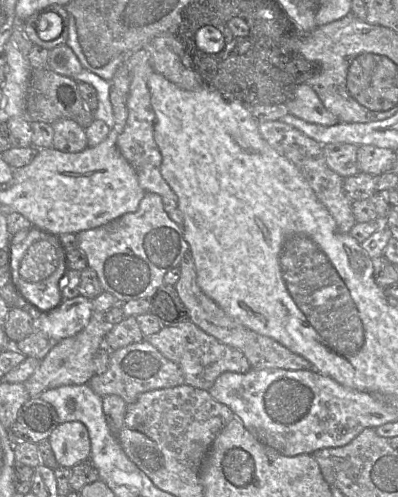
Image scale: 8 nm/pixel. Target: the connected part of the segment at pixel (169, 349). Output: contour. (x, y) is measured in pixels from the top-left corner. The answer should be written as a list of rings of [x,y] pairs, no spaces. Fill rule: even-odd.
[[[190,320],[175,326],[164,326],[158,333],[145,339],[165,358],[179,366],[185,384],[198,389],[209,391],[224,372],[246,373],[251,369],[246,356],[240,350],[220,342]]]

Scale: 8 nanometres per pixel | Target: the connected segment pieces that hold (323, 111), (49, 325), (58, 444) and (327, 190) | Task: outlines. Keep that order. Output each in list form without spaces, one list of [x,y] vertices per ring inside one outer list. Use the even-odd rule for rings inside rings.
[[[302,84],[292,100],[284,104],[288,113],[306,122],[332,126],[338,118],[325,108],[316,92],[307,84]]]
[[[78,295],[75,298],[63,299],[56,308],[41,314],[40,318],[35,320],[36,330],[58,342],[83,330],[92,316],[91,300]]]
[[[80,421],[59,423],[48,439],[60,466],[73,468],[90,458],[89,432]]]
[[[280,120],[259,122],[259,133],[275,151],[298,168],[313,189],[318,200],[326,207],[335,220],[338,230],[342,233],[349,233],[356,224],[352,212],[353,201],[344,191],[344,178],[328,167],[323,153],[323,145]]]

